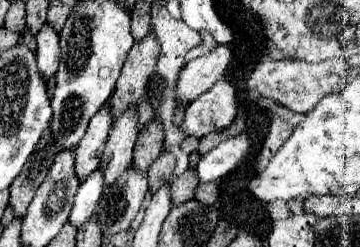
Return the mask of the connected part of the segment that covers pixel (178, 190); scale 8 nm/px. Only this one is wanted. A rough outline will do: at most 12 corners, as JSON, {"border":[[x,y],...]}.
{"border":[[195,170],[171,180],[171,202],[191,200],[199,180]]}

